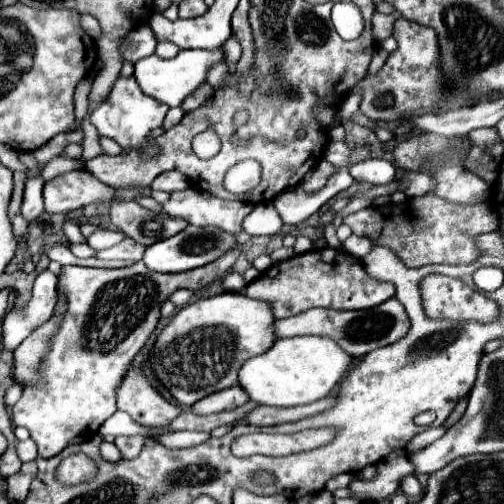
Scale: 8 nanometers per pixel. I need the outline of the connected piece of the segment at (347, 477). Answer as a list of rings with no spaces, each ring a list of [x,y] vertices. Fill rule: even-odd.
[[[338,474],[336,478],[328,480],[328,484],[326,484],[326,490],[334,492],[336,488],[346,488],[346,486],[352,482],[352,478],[354,478],[354,474]]]

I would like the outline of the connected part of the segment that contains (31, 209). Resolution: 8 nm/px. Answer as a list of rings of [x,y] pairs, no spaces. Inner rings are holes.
[[[28,178],[26,180],[26,190],[24,190],[24,202],[22,202],[22,214],[28,222],[36,220],[44,212],[44,200],[42,200],[42,188],[44,188],[44,178]]]

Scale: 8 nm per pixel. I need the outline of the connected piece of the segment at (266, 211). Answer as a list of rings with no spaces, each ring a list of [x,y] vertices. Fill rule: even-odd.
[[[256,204],[252,214],[244,220],[244,232],[250,236],[258,234],[278,234],[282,228],[282,218],[276,212],[274,204]]]

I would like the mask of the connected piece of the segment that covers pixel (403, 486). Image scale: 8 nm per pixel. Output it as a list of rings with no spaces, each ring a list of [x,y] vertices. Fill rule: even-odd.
[[[408,474],[408,478],[404,478],[404,482],[400,482],[400,490],[406,494],[406,496],[420,496],[422,494],[422,486],[418,482],[418,478],[412,474]]]

